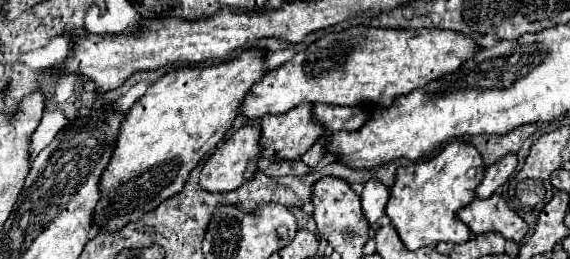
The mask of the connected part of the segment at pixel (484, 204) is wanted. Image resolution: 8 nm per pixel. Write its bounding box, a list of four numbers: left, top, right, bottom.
[457,192,529,242]

